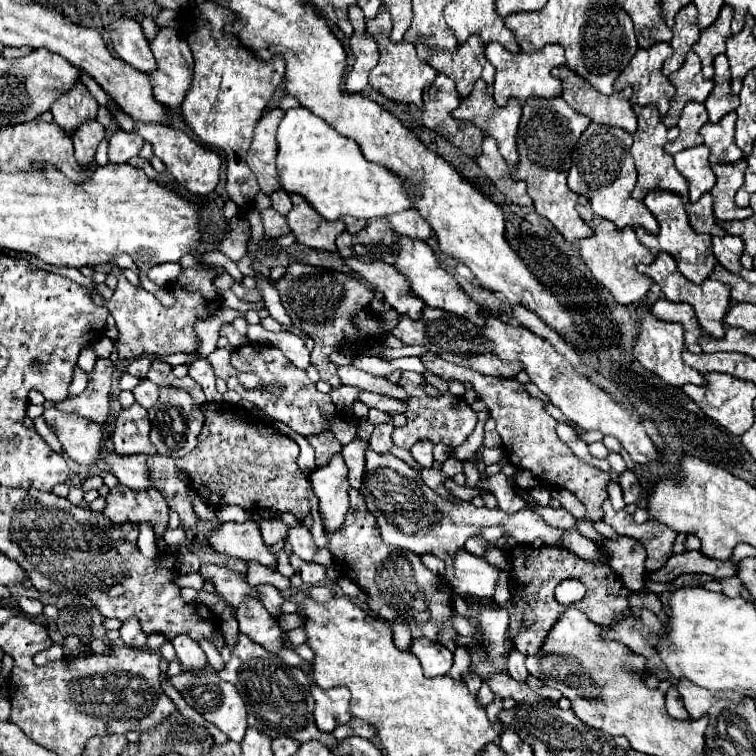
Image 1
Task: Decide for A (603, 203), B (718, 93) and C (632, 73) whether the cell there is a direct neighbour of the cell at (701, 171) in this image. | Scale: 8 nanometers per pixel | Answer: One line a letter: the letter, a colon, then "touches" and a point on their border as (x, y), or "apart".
A: apart
B: apart
C: apart

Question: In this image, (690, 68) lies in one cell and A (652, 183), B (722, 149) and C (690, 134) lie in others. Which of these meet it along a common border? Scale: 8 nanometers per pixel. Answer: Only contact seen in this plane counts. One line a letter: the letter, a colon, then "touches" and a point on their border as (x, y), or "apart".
A: touches (665, 124)
B: apart
C: touches (685, 105)

